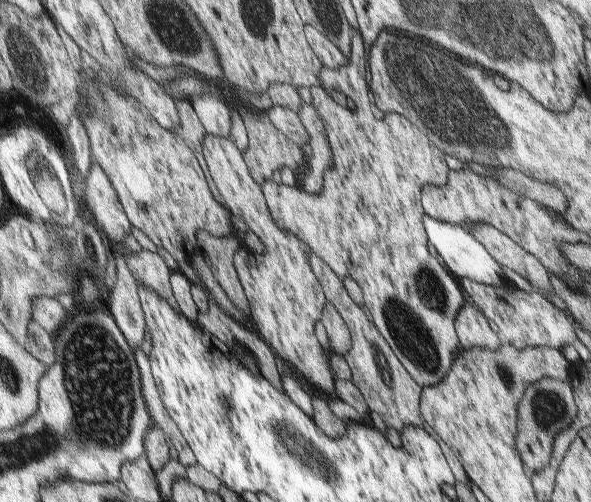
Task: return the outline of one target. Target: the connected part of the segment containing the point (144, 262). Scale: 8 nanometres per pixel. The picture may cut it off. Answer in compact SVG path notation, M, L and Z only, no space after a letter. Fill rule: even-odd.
M143 249L141 252L132 252L128 255L131 270L135 274L140 284L147 284L153 290L157 290L165 300L169 300L173 304L173 308L184 314L175 298L173 286L171 286L171 275L173 270L169 269L167 262L161 258L161 254L151 252L151 250Z

